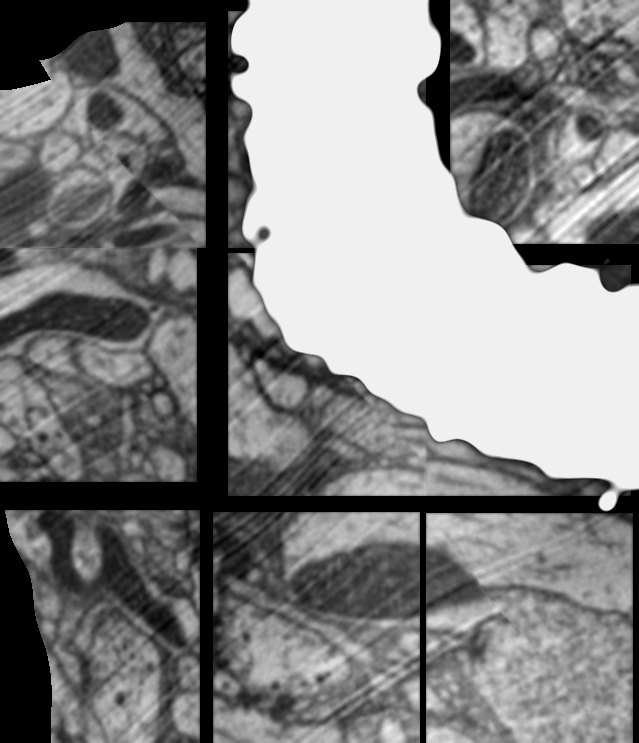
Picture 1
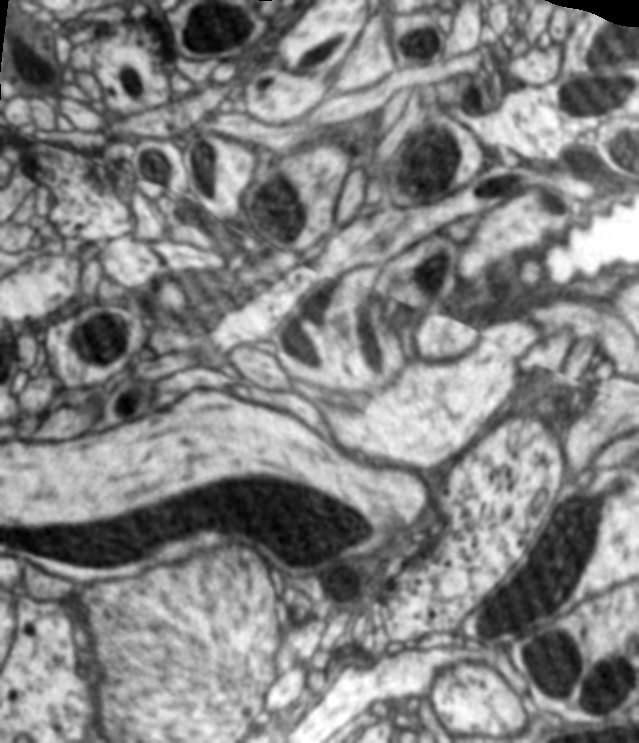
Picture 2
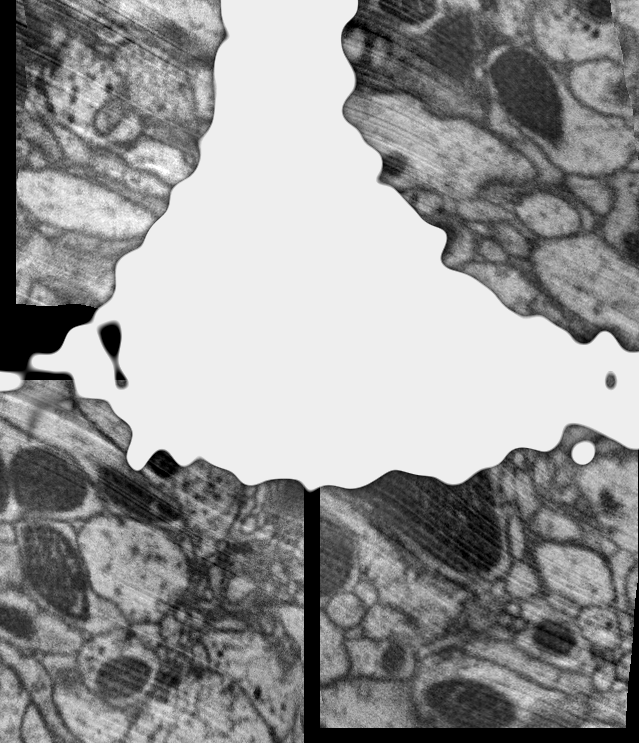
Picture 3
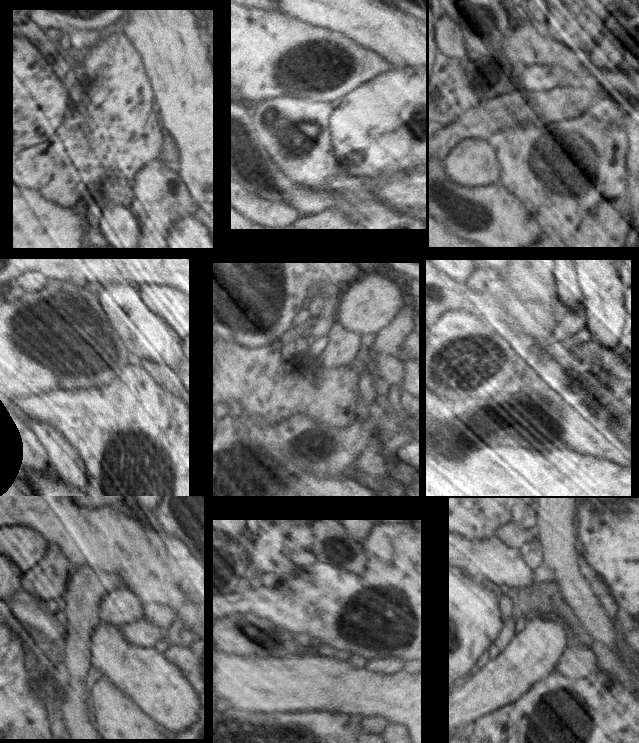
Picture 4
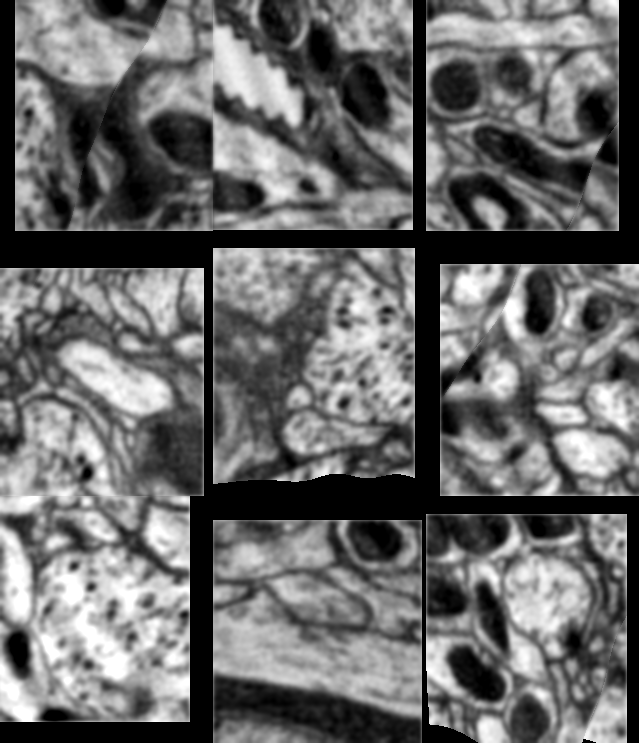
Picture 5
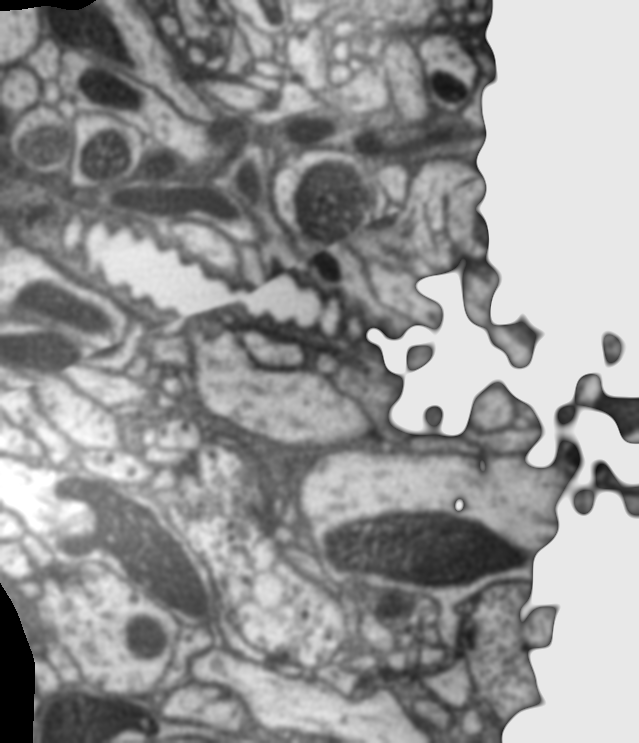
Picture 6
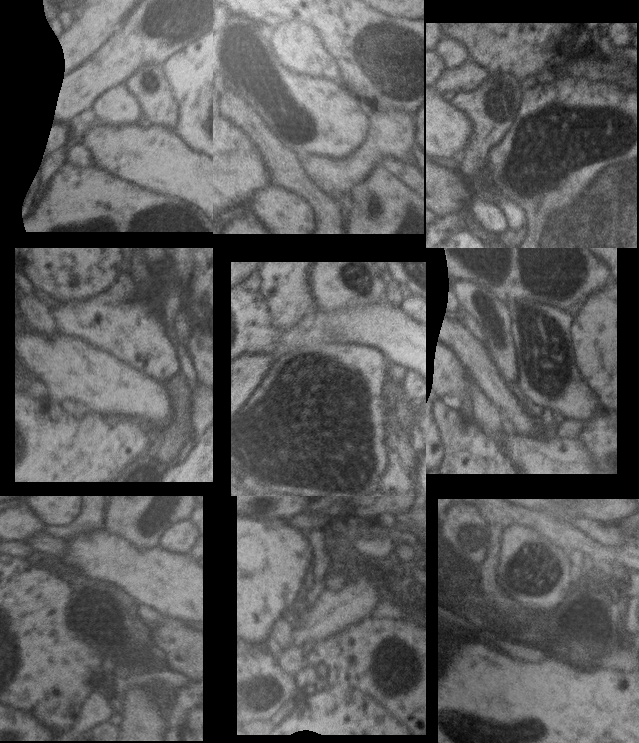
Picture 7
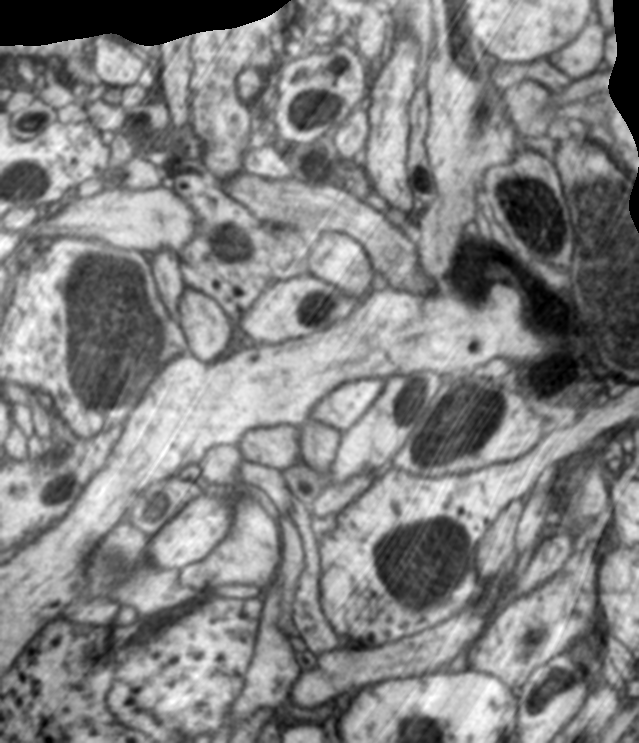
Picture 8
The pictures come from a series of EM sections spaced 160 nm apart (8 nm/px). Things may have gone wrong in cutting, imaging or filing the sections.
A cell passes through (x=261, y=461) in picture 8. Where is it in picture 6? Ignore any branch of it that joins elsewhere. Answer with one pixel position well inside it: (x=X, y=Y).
(x=492, y=408)

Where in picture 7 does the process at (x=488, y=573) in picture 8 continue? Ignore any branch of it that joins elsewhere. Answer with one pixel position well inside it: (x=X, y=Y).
(x=150, y=83)

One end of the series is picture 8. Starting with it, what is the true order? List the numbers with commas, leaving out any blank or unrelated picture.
8, 4, 7, 3, 5, 2, 6, 1

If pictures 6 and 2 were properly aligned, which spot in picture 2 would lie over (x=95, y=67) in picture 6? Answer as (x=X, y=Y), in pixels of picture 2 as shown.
(x=632, y=68)

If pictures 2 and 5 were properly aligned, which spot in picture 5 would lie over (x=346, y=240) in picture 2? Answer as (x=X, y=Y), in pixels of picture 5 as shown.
(x=531, y=137)

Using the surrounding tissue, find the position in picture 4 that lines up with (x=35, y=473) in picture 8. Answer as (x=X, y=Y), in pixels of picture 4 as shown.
(x=312, y=369)

